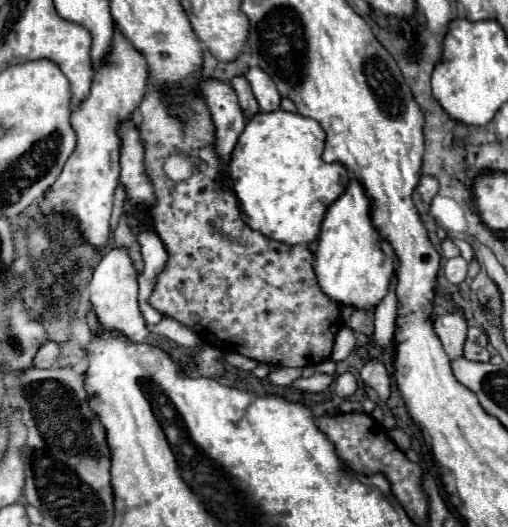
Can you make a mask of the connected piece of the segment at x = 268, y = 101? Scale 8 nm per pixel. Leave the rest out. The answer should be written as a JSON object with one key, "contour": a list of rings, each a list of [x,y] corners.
{"contour":[[[250,67],[246,71],[246,79],[252,85],[252,93],[260,103],[260,111],[276,111],[280,109],[280,93],[276,91],[276,85],[272,83],[272,79],[268,79],[268,75],[264,75],[264,71],[260,71],[260,67]]]}

